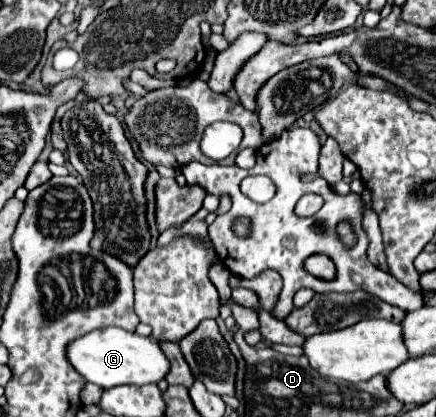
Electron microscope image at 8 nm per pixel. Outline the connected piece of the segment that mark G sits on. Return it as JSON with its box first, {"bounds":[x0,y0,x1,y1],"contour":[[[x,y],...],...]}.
{"bounds":[68,326,170,390],"contour":[[[116,326],[92,330],[86,336],[70,342],[68,360],[72,366],[92,384],[108,390],[114,386],[146,386],[158,384],[170,372],[170,362],[166,360],[160,344],[150,336],[138,336]]]}

